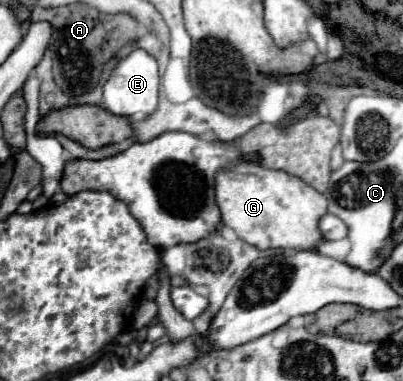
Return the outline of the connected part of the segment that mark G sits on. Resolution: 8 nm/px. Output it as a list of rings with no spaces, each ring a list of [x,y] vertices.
[[[238,163],[238,165],[232,165],[228,171],[220,171],[220,175],[216,175],[216,203],[218,203],[220,211],[222,211],[222,223],[224,223],[226,227],[230,227],[242,241],[246,241],[246,243],[250,243],[250,245],[254,245],[254,247],[258,247],[258,249],[262,249],[262,251],[266,251],[266,249],[298,249],[298,251],[304,249],[304,251],[314,251],[314,249],[324,241],[318,223],[320,223],[320,219],[328,213],[328,209],[326,209],[326,207],[328,207],[326,195],[324,195],[324,193],[318,193],[314,187],[310,187],[308,183],[304,183],[302,179],[298,179],[298,177],[294,177],[294,175],[288,175],[286,171],[266,169],[266,167],[260,167],[258,163]]]

